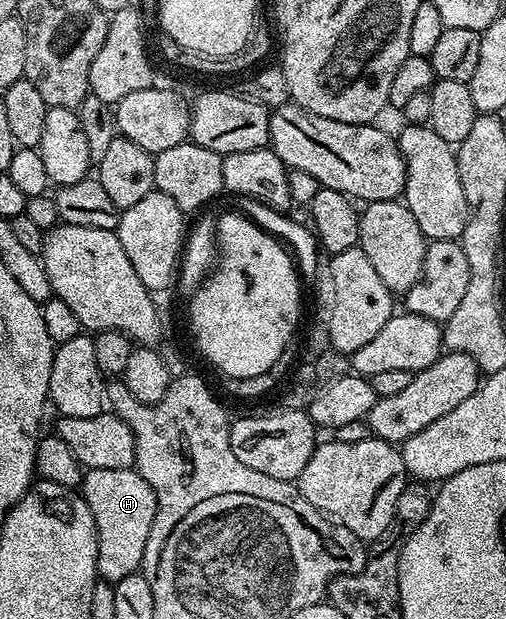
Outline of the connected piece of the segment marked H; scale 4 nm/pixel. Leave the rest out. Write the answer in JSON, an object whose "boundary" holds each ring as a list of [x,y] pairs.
{"boundary":[[[135,468],[87,470],[81,476],[78,492],[84,498],[90,515],[96,524],[96,576],[101,582],[115,583],[126,575],[137,572],[144,564],[146,539],[150,539],[150,527],[156,514],[156,496]]]}

